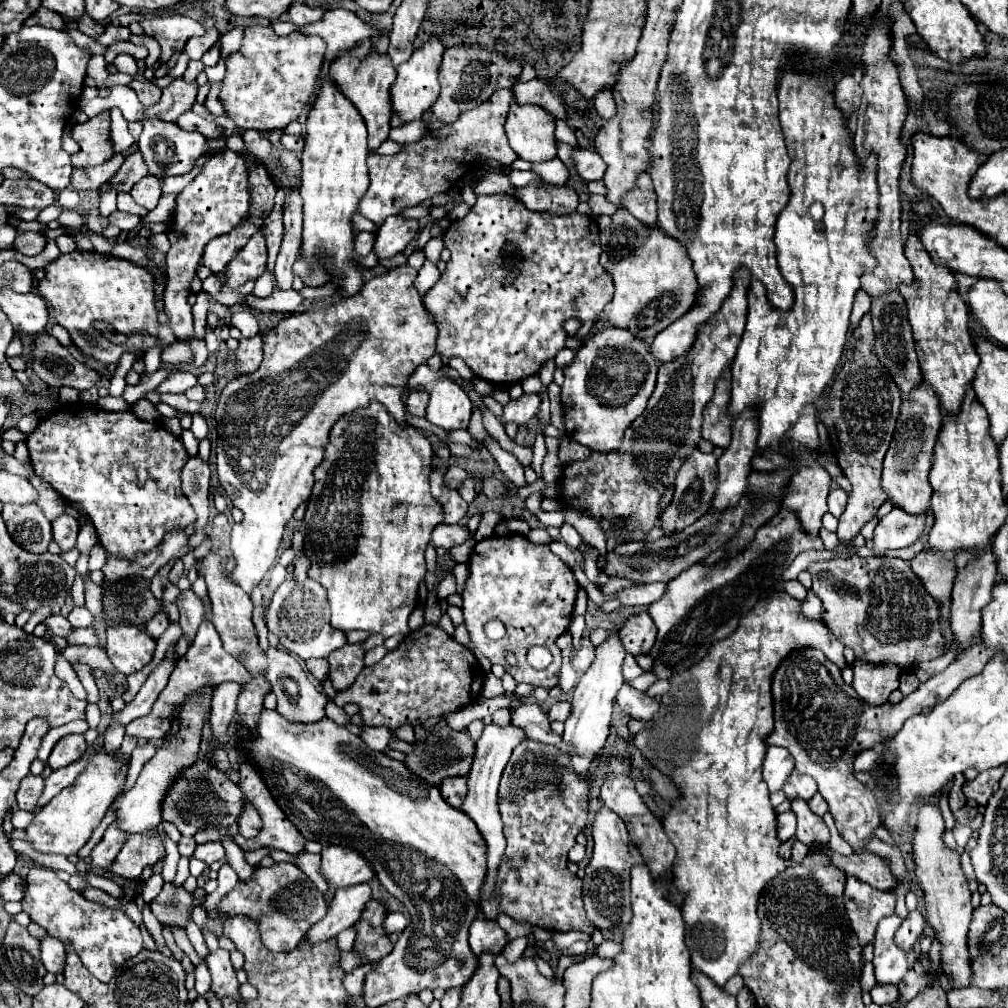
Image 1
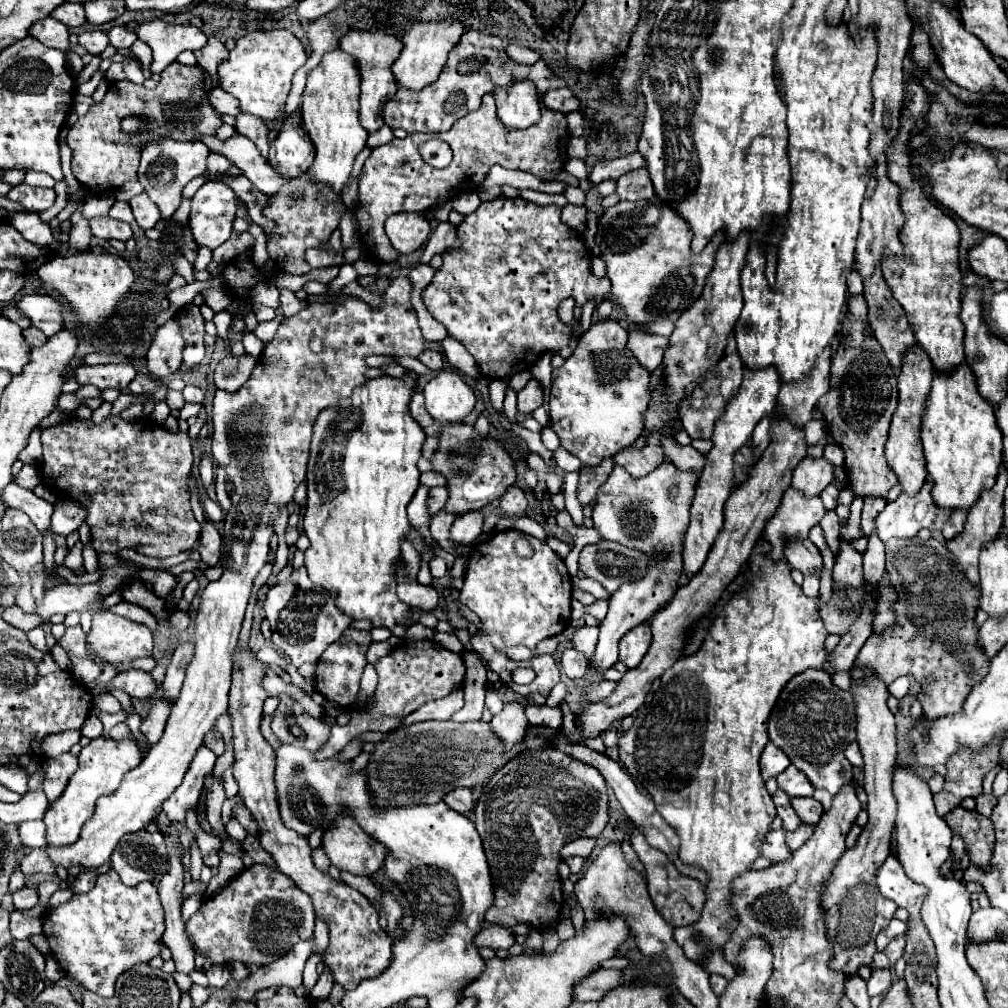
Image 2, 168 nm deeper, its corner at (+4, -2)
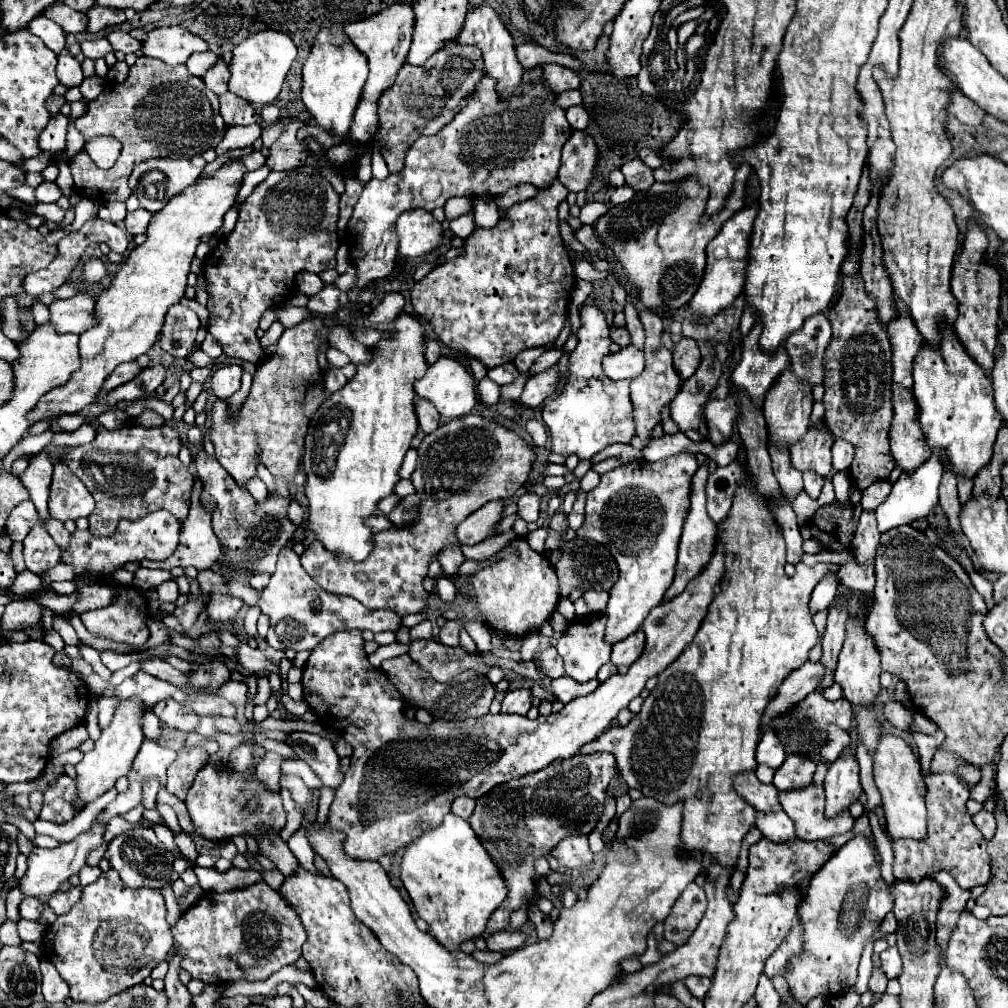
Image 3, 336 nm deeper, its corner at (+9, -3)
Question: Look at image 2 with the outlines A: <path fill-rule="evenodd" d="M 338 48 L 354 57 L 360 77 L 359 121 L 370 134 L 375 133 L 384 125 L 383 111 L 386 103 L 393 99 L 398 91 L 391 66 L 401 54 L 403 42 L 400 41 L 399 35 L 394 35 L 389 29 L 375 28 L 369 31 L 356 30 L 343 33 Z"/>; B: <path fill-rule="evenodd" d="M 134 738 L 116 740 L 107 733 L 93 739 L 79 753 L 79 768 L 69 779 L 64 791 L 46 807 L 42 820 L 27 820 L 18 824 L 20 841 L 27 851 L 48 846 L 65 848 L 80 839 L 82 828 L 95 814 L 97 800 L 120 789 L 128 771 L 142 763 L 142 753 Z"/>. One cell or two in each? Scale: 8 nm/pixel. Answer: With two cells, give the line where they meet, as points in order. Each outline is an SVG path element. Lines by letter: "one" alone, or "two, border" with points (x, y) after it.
A: one
B: two, border (42, 820), (45, 826), (45, 841), (47, 845)

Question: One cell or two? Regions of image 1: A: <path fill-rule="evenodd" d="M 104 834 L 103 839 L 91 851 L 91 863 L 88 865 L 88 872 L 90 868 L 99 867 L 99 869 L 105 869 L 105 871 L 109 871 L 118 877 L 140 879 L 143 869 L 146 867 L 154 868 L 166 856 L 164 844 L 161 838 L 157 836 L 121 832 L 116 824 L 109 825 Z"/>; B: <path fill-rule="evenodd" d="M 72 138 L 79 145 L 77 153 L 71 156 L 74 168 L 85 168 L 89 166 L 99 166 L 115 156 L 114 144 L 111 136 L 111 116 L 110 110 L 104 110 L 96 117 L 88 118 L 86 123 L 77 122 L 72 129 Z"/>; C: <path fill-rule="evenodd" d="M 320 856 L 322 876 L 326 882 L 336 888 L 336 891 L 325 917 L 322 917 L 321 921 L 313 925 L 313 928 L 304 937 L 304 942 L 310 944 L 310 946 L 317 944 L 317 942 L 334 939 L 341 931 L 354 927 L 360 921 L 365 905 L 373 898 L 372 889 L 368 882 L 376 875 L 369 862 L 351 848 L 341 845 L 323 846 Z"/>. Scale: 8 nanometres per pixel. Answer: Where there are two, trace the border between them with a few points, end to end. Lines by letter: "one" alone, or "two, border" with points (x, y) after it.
A: two, border (130, 834), (111, 861), (108, 870)
B: one
C: two, border (367, 883), (361, 882), (336, 888)

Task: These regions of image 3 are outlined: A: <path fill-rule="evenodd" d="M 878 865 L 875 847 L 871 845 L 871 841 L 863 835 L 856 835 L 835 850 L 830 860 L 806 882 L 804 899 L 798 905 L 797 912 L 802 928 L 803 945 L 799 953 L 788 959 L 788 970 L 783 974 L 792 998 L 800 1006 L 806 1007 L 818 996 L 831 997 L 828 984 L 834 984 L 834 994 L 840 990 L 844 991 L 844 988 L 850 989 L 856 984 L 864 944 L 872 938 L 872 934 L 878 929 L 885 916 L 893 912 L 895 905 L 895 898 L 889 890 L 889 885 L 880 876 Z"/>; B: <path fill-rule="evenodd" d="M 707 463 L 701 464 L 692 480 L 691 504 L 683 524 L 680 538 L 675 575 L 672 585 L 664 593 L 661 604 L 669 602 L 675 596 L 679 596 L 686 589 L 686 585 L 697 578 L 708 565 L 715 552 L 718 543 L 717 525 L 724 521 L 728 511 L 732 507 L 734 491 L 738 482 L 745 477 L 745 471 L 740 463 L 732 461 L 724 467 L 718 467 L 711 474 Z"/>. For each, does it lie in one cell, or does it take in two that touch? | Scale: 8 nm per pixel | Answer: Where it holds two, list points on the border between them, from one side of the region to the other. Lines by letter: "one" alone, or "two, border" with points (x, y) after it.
A: one
B: two, border (710, 474), (707, 476), (704, 485), (705, 511), (716, 525)

